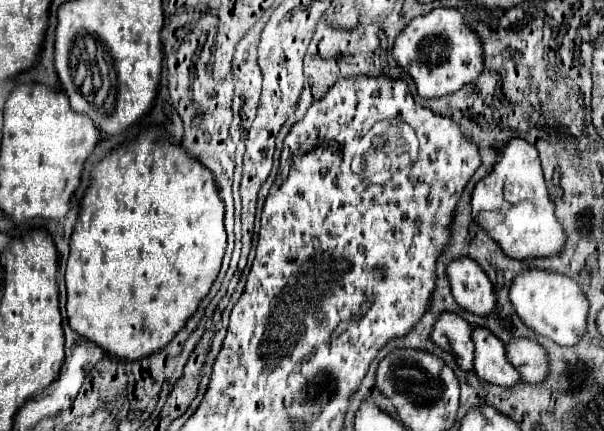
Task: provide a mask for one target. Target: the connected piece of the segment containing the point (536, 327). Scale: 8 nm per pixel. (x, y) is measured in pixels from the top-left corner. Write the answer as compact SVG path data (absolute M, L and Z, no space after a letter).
M528 268L512 280L508 294L516 316L536 334L546 336L562 346L572 346L586 334L588 300L572 278L552 270Z

